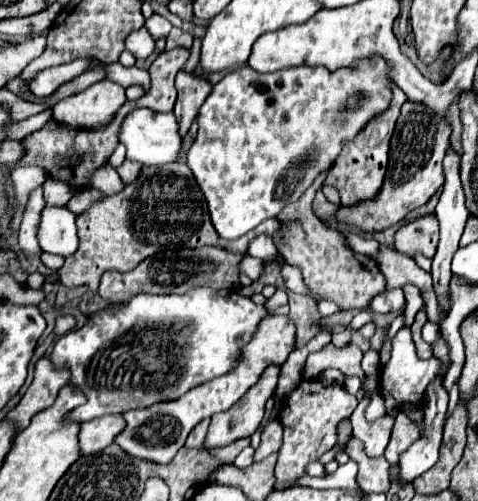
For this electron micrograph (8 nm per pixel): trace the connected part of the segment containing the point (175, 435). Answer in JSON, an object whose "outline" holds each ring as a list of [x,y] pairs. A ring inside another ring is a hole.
{"outline":[[[267,316],[259,324],[253,340],[245,346],[243,356],[233,372],[189,390],[179,400],[161,402],[161,404],[153,404],[151,408],[137,408],[137,410],[125,412],[123,418],[127,420],[127,428],[117,436],[115,444],[119,444],[127,454],[131,454],[135,458],[151,460],[155,464],[169,464],[173,460],[173,456],[177,454],[177,450],[185,444],[185,438],[189,436],[193,426],[197,426],[203,418],[211,418],[217,412],[229,410],[235,402],[241,400],[241,396],[251,386],[255,386],[259,382],[259,376],[265,372],[267,366],[271,366],[271,364],[283,366],[283,362],[287,360],[287,356],[291,354],[293,348],[295,348],[295,324],[289,320],[289,316]],[[139,428],[151,430],[151,438],[147,442],[141,440]]]}

